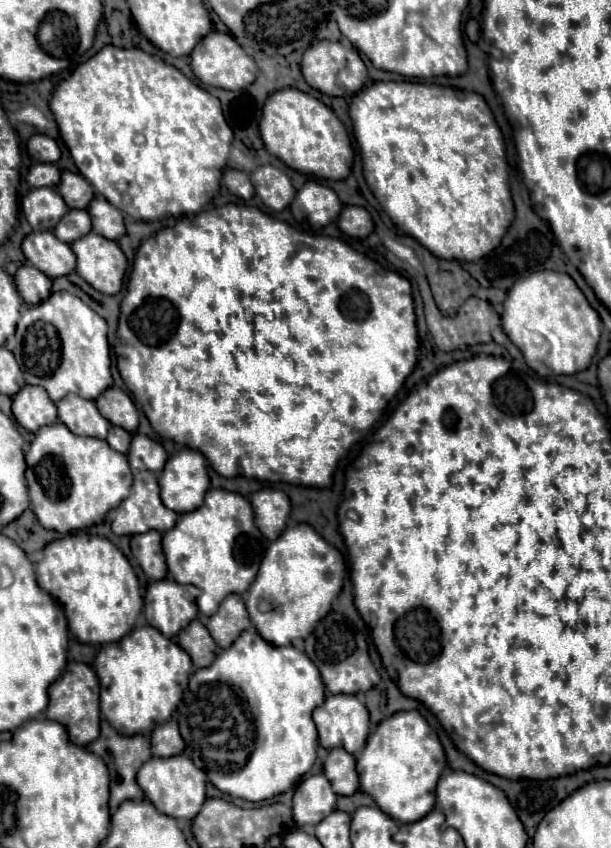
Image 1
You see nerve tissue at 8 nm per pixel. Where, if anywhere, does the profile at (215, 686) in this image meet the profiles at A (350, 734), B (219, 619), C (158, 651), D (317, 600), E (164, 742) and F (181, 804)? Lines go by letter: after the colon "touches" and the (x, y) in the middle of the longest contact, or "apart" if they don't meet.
A: touches (314, 721)
B: touches (236, 639)
C: touches (184, 691)
D: touches (269, 642)
E: touches (181, 734)
F: touches (196, 765)

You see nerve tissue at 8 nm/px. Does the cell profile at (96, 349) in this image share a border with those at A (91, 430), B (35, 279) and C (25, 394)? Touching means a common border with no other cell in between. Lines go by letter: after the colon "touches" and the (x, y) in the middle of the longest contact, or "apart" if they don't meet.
A: touches (76, 394)
B: touches (42, 302)
C: touches (44, 390)

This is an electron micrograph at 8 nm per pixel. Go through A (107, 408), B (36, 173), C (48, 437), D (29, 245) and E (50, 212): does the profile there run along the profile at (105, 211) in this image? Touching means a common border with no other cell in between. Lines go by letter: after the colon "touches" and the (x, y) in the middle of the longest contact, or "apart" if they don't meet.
A: apart
B: apart
C: apart
D: apart
E: apart

